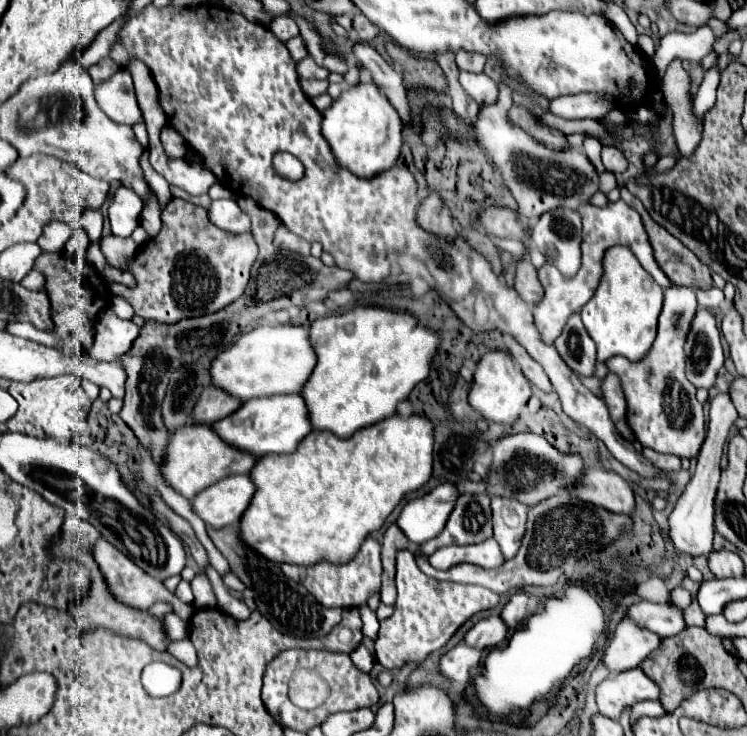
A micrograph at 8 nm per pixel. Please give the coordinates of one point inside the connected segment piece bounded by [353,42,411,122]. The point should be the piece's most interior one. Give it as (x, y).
(384, 75)

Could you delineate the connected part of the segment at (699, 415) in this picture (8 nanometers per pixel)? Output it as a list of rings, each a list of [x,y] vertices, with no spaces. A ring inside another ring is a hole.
[[[679,286],[667,288],[663,310],[659,316],[657,338],[653,346],[649,348],[649,352],[639,362],[625,360],[623,356],[611,356],[605,362],[607,370],[617,374],[621,380],[621,388],[627,400],[627,426],[633,430],[635,438],[645,448],[653,448],[655,452],[663,452],[663,454],[675,454],[679,458],[695,458],[701,448],[701,440],[705,438],[703,406],[695,400],[695,386],[685,376],[685,350],[683,348],[685,348],[685,340],[691,330],[691,322],[695,314],[697,314],[697,298],[695,298],[693,288],[679,288]]]

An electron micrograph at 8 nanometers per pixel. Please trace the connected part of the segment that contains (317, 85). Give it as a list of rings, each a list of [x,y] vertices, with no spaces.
[[[301,80],[301,88],[303,88],[305,96],[309,96],[309,98],[315,98],[315,96],[327,92],[327,86],[329,86],[327,80]]]

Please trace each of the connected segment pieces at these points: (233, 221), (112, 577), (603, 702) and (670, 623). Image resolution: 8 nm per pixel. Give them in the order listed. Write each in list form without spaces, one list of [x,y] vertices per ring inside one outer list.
[[[213,200],[209,206],[209,220],[223,228],[225,232],[233,234],[245,234],[251,230],[251,218],[247,212],[239,208],[239,204],[231,200]]]
[[[99,538],[97,544],[93,546],[93,558],[95,558],[95,562],[99,564],[99,570],[101,570],[103,578],[105,578],[105,584],[107,584],[111,596],[113,596],[115,600],[119,600],[121,604],[125,604],[125,606],[129,606],[129,608],[135,608],[135,610],[149,610],[155,602],[161,600],[161,602],[171,604],[171,606],[173,606],[173,612],[175,612],[179,618],[183,618],[183,620],[191,618],[191,614],[195,612],[195,608],[193,608],[191,604],[181,602],[175,594],[171,594],[171,592],[163,586],[163,582],[159,582],[159,580],[147,576],[145,572],[141,572],[141,568],[137,568],[137,564],[133,564],[123,552],[119,552],[115,546],[111,546],[105,538]]]
[[[641,668],[613,674],[595,690],[599,712],[613,720],[619,718],[623,706],[631,706],[647,698],[659,698],[659,688],[651,678],[643,674]]]
[[[639,602],[627,608],[625,618],[633,620],[639,628],[651,630],[657,636],[675,636],[683,630],[685,622],[681,610],[671,604],[653,604],[653,602]]]

